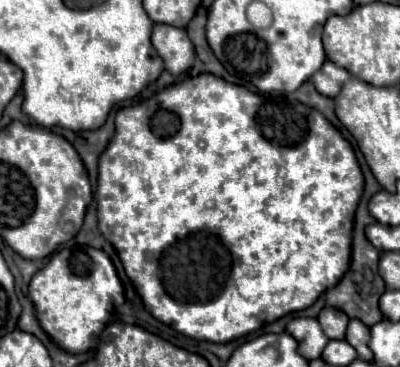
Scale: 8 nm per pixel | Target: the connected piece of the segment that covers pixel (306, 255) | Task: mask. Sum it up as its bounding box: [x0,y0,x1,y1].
[98,74,364,344]

